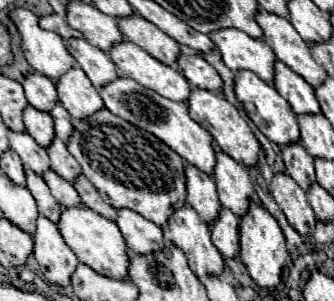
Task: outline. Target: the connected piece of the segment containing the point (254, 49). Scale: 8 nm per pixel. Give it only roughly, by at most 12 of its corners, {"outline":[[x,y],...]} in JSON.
{"outline":[[239,29],[213,31],[223,63],[273,83],[275,53]]}

